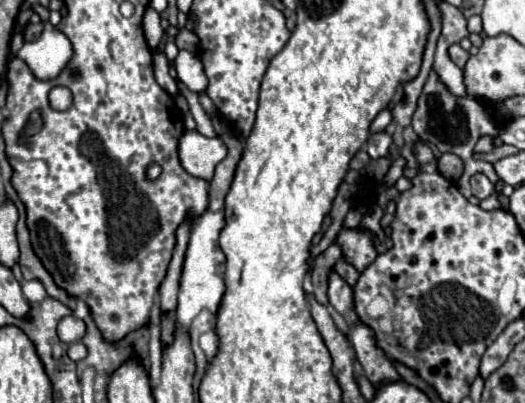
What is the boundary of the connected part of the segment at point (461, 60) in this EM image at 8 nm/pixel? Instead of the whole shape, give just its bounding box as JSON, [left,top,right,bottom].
[449,45,469,69]

